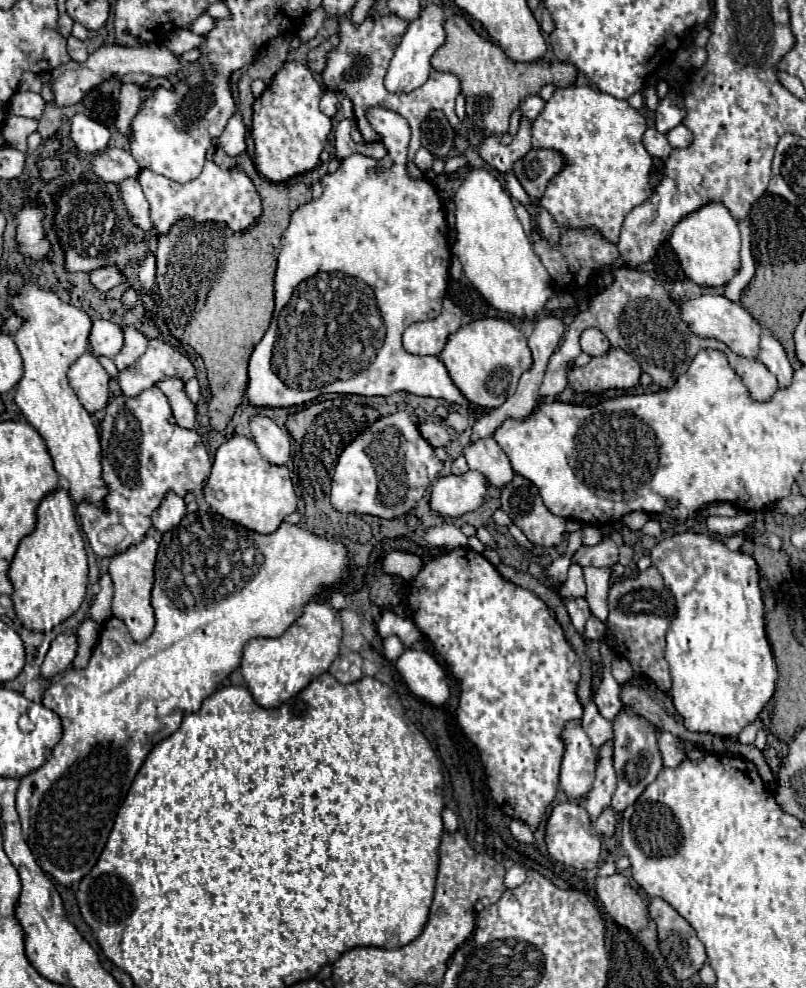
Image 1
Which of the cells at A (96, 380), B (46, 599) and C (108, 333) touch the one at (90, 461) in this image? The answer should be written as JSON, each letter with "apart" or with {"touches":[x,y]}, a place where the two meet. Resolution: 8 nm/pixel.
{"A":{"touches":[71,386]},"B":{"touches":[68,492]},"C":{"touches":[89,335]}}

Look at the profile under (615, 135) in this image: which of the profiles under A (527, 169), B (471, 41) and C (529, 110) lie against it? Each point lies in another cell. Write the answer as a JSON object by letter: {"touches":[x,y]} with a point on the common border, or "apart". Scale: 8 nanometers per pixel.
{"A":{"touches":[560,171]},"B":{"touches":[567,86]},"C":{"touches":[539,112]}}

